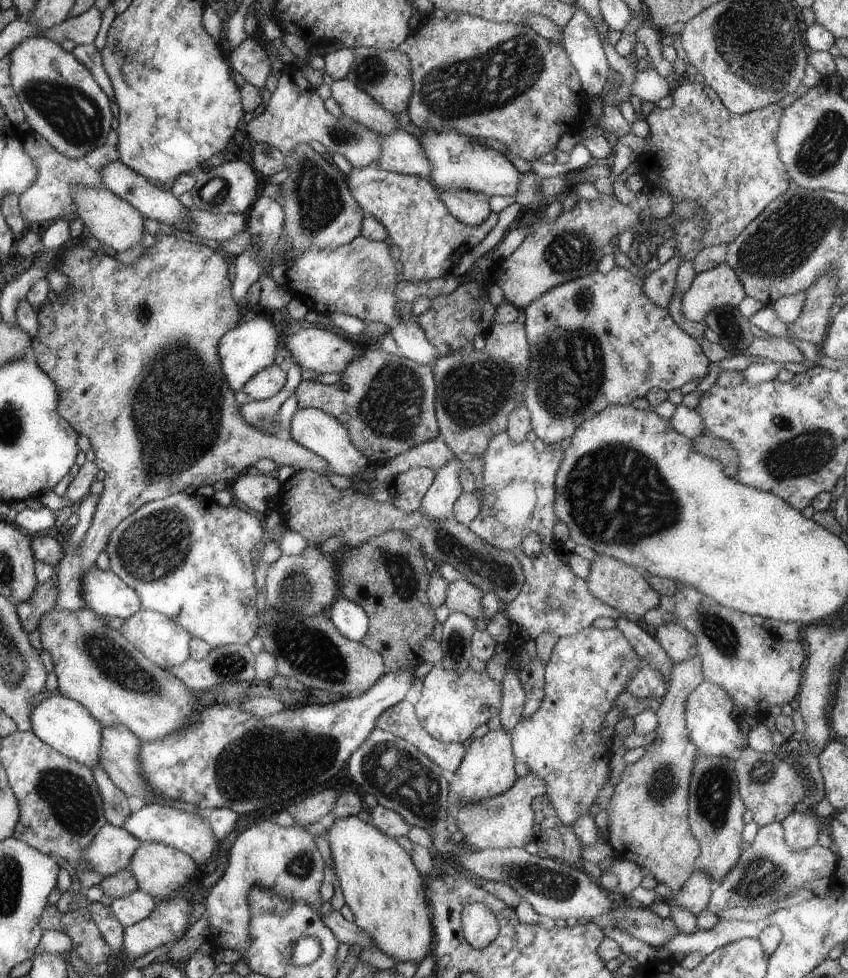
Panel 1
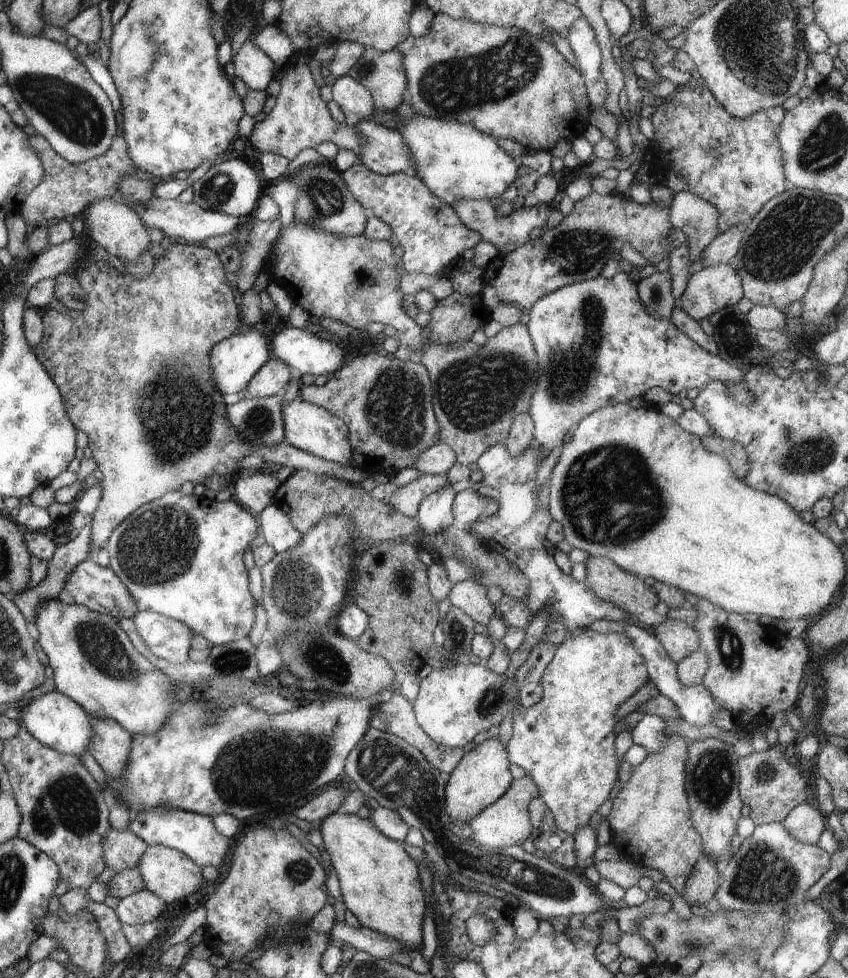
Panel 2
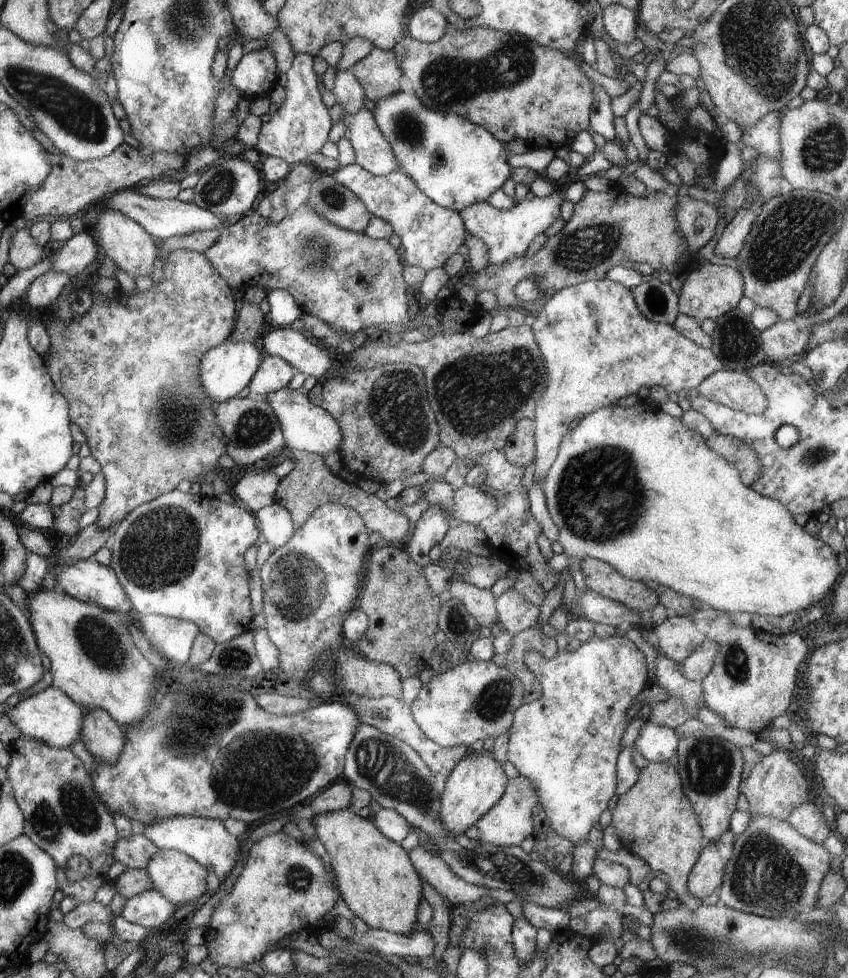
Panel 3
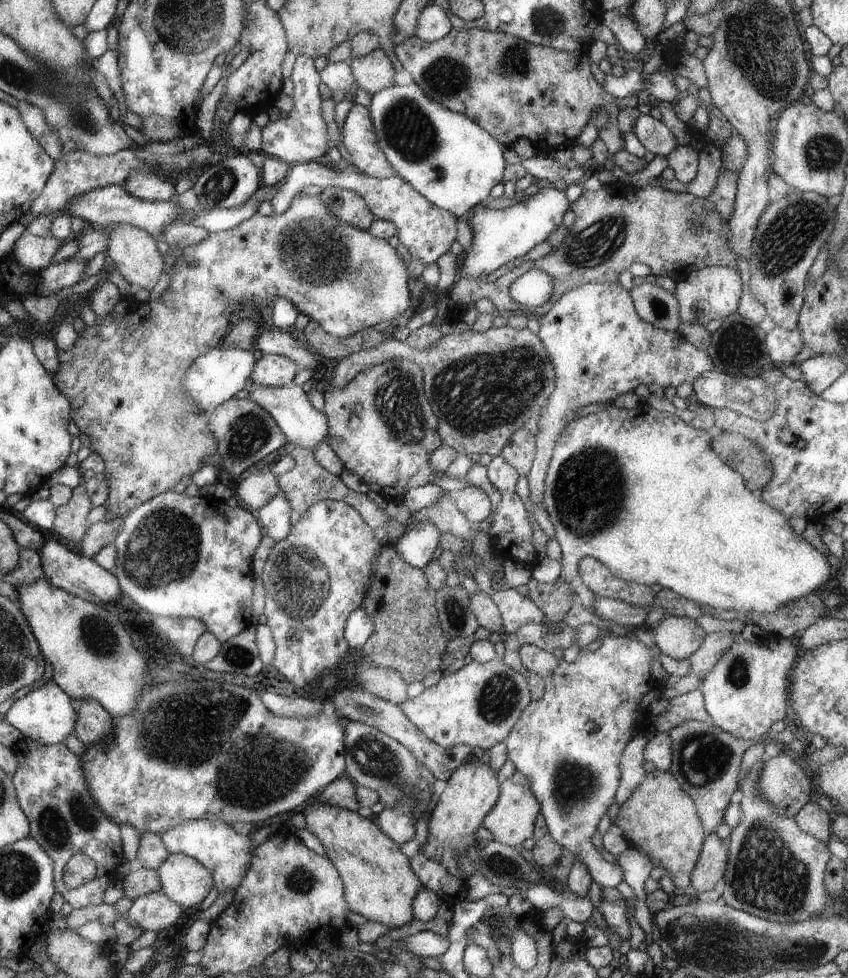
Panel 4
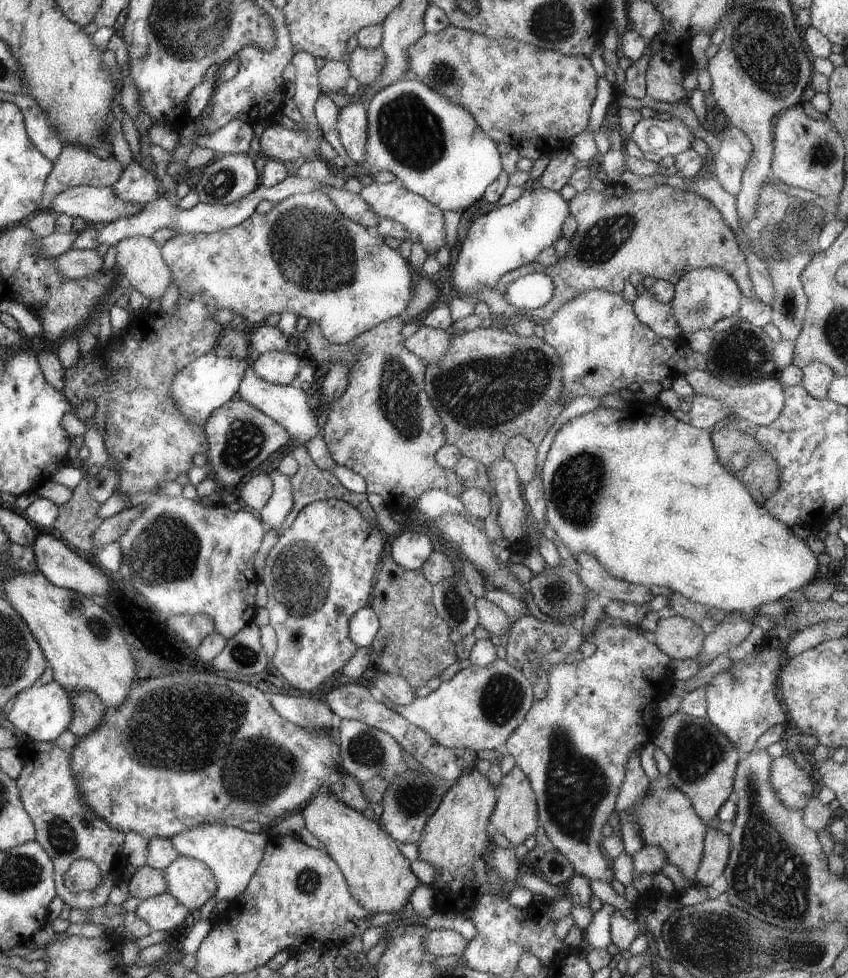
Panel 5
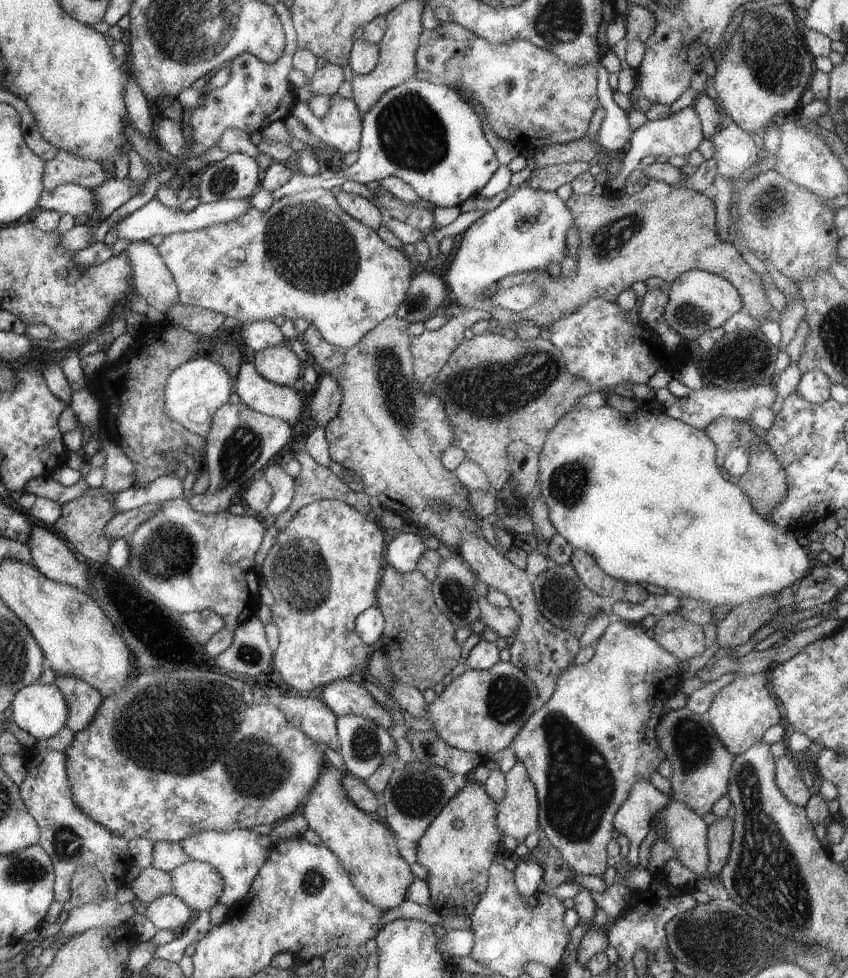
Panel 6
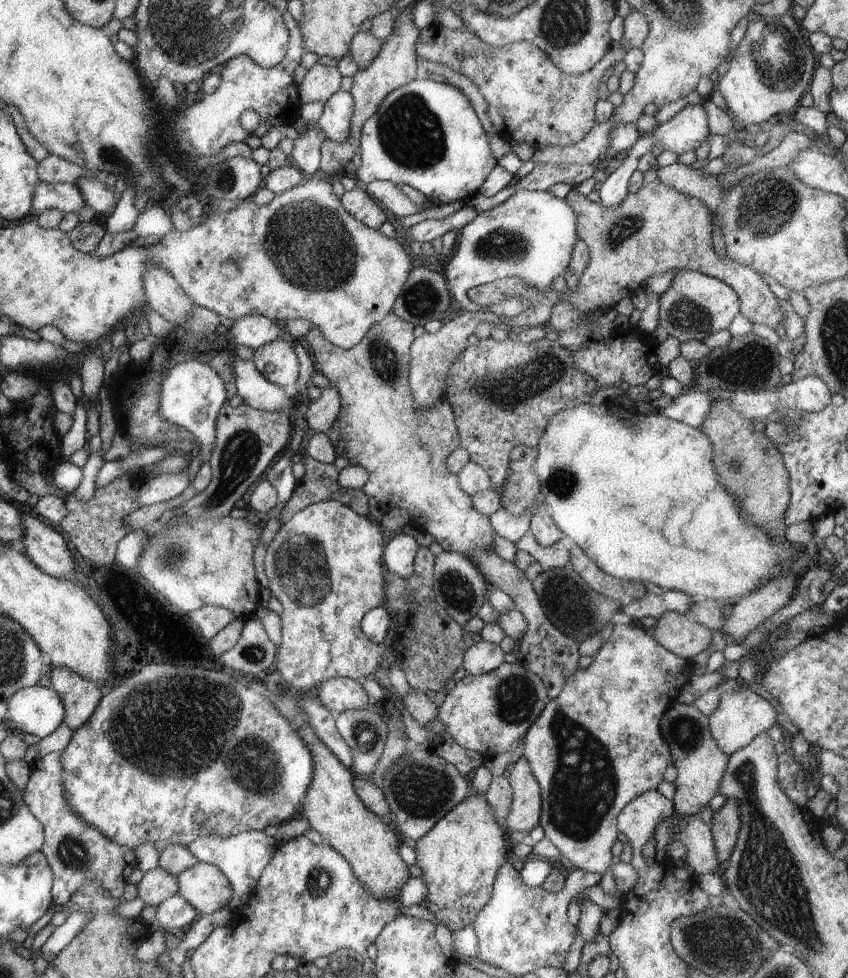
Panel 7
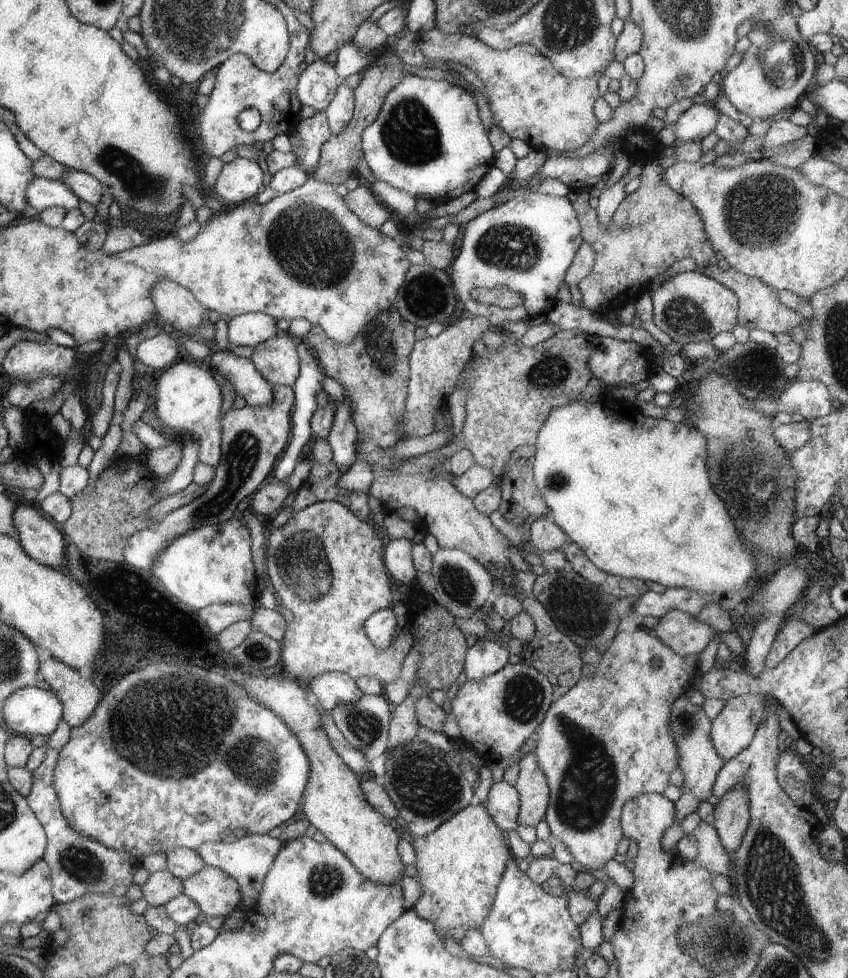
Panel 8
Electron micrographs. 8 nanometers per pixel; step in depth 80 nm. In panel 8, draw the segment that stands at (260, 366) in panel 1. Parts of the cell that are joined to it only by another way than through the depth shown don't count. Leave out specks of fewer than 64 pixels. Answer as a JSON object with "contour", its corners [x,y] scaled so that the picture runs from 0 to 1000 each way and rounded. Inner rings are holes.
{"contour":[[[209,368],[190,381],[184,381],[184,391],[178,393],[177,411],[189,434],[208,445],[223,445],[235,450],[235,472],[257,476],[262,472],[262,415],[263,400],[256,382],[249,377],[238,377],[231,372]]]}

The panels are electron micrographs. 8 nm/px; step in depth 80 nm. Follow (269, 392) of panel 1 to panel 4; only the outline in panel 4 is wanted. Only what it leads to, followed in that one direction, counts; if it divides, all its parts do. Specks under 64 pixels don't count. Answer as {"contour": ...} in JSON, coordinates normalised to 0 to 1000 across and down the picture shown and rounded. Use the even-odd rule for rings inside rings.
{"contour":[[[310,362],[301,378],[297,380],[295,391],[314,396],[335,396],[343,394],[353,383],[355,374],[337,364]]]}

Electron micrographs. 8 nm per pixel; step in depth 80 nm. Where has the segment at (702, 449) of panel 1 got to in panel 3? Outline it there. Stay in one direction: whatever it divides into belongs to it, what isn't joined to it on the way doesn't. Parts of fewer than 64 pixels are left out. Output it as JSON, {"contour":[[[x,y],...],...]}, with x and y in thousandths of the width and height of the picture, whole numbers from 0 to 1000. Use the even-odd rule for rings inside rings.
{"contour":[[[842,443],[833,449],[833,454],[844,465],[867,476],[877,496],[887,498],[887,493],[896,489],[896,470],[892,462],[875,450]]]}

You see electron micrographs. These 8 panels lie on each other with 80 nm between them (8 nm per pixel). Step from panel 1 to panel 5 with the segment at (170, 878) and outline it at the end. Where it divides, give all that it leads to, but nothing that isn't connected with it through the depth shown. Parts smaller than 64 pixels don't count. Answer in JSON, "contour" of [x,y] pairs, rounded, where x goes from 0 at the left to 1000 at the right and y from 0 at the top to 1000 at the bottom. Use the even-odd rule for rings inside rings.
{"contour":[[[216,873],[192,892],[199,904],[198,913],[226,930],[236,930],[258,910],[249,888]]]}

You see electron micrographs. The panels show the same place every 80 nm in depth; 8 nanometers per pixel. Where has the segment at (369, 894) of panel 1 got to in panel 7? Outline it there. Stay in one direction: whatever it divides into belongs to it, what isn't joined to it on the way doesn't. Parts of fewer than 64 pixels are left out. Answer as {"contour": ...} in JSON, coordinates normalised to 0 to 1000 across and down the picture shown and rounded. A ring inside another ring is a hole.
{"contour":[[[360,739],[349,745],[356,757],[367,766],[370,789],[354,831],[361,835],[368,848],[376,851],[382,863],[395,867],[420,892],[420,896],[434,910],[448,917],[469,918],[473,906],[486,897],[476,879],[469,873],[467,851],[450,840],[442,830],[422,814],[415,787],[408,785],[399,774],[377,757],[377,754]]]}

